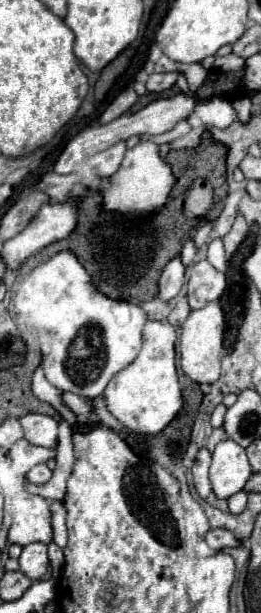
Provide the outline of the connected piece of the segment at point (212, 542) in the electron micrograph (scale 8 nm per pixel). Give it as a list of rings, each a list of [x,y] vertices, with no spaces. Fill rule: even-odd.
[[[211,529],[205,537],[205,543],[213,549],[213,551],[221,551],[225,547],[239,547],[241,541],[227,529]]]

